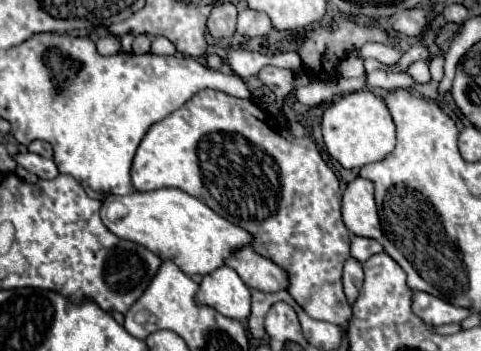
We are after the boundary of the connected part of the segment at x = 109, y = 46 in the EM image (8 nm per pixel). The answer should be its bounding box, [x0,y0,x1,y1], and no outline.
[99,35,123,55]

